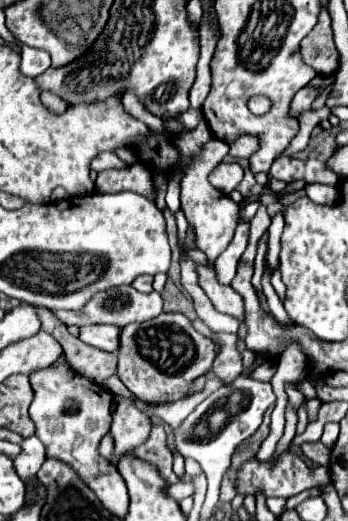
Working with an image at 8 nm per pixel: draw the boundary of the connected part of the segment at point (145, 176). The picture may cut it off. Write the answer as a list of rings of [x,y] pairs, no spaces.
[[[134,163],[128,169],[108,169],[100,171],[98,179],[94,181],[96,193],[120,193],[120,191],[132,191],[140,193],[146,199],[154,201],[154,185],[152,185],[152,175],[148,167]]]

